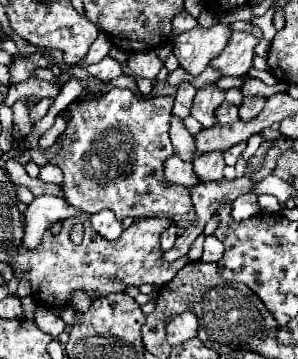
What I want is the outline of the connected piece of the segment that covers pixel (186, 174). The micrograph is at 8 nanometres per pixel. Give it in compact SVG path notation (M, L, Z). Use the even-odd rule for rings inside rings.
M171 156L165 162L165 174L169 182L175 184L183 184L183 186L197 186L201 184L201 180L197 178L197 174L193 174L193 164L191 162L183 162L179 156Z

